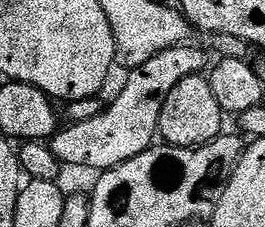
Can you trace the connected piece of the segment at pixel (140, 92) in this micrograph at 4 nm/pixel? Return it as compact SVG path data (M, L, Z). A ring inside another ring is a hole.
M185 44L160 52L153 59L148 60L146 64L133 69L127 75L129 78L125 80L120 95L109 106L108 104L105 105L98 116L94 116L93 119L85 120L82 123L74 122L65 125L65 130L64 127L57 129L56 135L50 139L50 145L57 160L65 167L85 166L88 170L103 172L114 169L124 161L128 161L132 157L138 156L139 153L152 148L158 138L160 113L162 112L162 104L166 104L166 96L170 96L170 92L174 92L174 88L178 88L178 84L183 78L188 78L192 74L203 75L209 69L209 55L199 45L196 45L197 47L194 45Z

